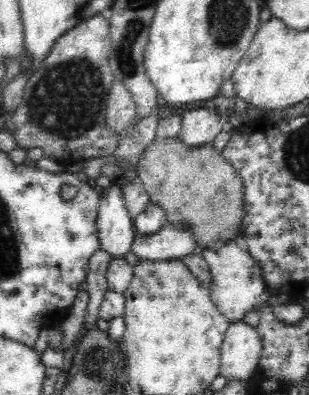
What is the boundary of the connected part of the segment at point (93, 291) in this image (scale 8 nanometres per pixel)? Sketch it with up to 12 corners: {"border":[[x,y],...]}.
{"border":[[101,249],[90,257],[86,277],[88,329],[99,320],[108,292],[107,269],[113,255]]}

